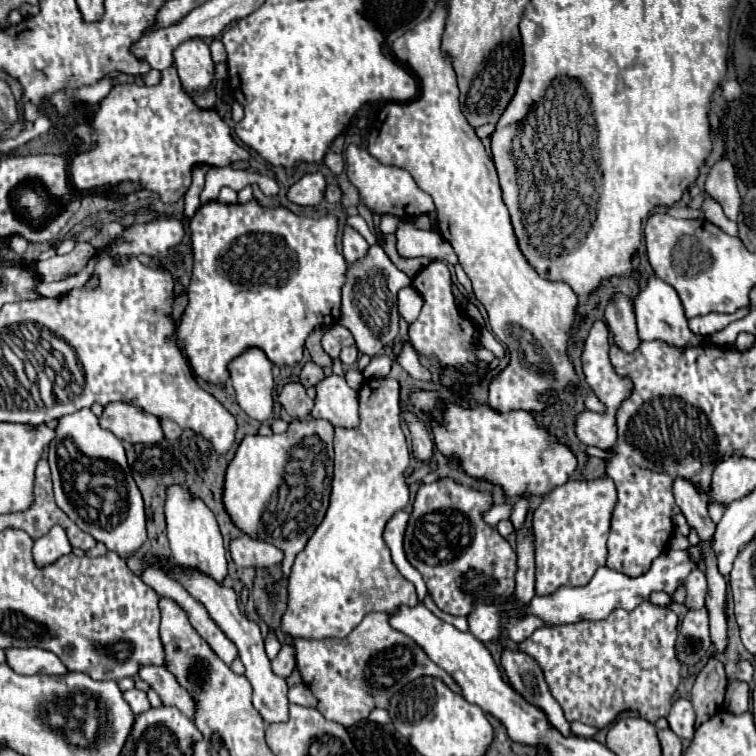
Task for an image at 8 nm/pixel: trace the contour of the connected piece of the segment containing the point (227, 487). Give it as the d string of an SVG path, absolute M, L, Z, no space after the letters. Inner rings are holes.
M291 421L289 429L281 435L261 437L261 435L245 435L241 445L237 447L225 475L223 485L223 509L231 517L237 529L245 535L273 543L285 553L282 561L282 574L287 577L293 565L293 559L307 545L309 537L315 533L319 523L325 517L331 497L331 481L333 481L333 425L329 423L329 431L319 429L317 421Z

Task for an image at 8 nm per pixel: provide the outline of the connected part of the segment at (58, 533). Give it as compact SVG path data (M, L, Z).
M53 527L45 537L35 539L33 545L33 557L37 565L49 565L69 553L71 553L71 543L63 527Z

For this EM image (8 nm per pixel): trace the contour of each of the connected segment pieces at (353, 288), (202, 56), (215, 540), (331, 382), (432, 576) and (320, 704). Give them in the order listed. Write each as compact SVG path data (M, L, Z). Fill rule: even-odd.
M379 243L371 245L365 257L347 265L345 283L341 289L341 317L337 323L353 333L361 353L373 357L397 337L401 319L397 309L397 293L405 285L411 285L411 279L391 263Z
M189 39L175 49L173 57L183 91L187 95L201 95L209 91L215 77L215 63L211 61L207 43L201 39Z
M173 485L167 489L167 503L165 503L165 515L167 515L167 537L173 551L173 561L179 569L195 569L199 573L209 575L219 585L227 577L227 559L223 549L223 537L219 533L217 521L213 513L209 513L207 505L203 501L191 499L187 491L181 485Z
M327 375L315 385L317 397L311 415L315 419L327 419L335 427L357 425L357 391L353 391L343 375Z
M439 479L421 485L405 531L407 561L421 573L435 605L451 615L469 615L477 603L499 603L515 591L517 553L495 527L489 527L481 515L489 507L491 495ZM473 575L485 575L487 583L465 589L465 581Z
M367 613L365 619L345 639L321 639L321 641L295 639L293 645L297 649L297 669L303 675L303 683L317 697L317 711L321 711L323 717L341 723L343 727L351 727L353 723L367 719L367 715L373 707L385 709L387 699L395 691L399 691L403 685L407 685L409 681L413 681L417 677L423 677L423 675L441 679L453 693L461 695L461 687L453 681L453 677L449 677L449 673L445 673L445 669L441 669L439 665L429 661L427 653L411 637L407 637L401 631L391 627L387 613Z

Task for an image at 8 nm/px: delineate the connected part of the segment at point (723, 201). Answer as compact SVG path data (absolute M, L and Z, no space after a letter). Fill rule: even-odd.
M727 159L719 161L717 165L713 165L713 169L711 169L711 173L709 173L707 181L705 181L703 193L707 197L715 199L723 207L723 213L731 221L737 219L739 205L741 205L741 197L739 197L739 191L737 191L733 165Z

